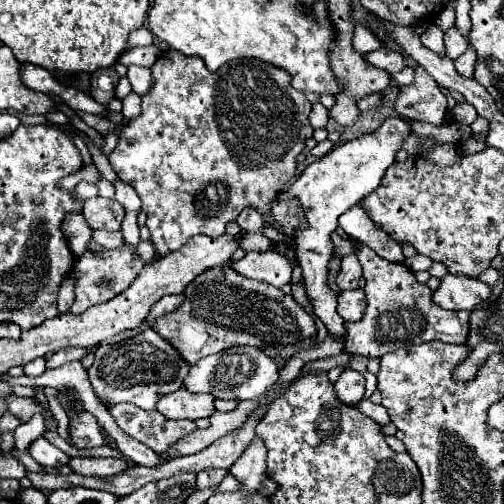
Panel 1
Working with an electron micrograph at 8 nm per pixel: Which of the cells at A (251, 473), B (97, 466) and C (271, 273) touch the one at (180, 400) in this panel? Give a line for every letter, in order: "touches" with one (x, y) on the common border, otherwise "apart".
A: apart
B: apart
C: apart

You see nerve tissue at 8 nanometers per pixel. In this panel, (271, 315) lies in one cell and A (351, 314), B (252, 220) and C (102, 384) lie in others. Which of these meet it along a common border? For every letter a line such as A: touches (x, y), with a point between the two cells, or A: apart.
A: apart
B: apart
C: touches (173, 346)

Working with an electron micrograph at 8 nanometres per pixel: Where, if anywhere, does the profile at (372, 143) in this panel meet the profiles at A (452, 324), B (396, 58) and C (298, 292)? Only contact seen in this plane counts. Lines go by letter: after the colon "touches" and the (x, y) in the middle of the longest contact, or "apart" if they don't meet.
A: touches (346, 332)
B: apart
C: touches (308, 297)

